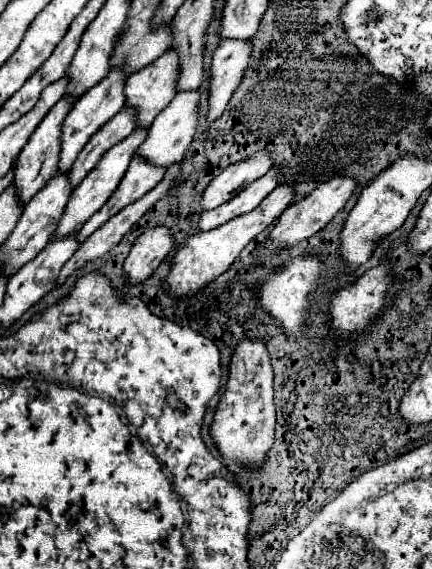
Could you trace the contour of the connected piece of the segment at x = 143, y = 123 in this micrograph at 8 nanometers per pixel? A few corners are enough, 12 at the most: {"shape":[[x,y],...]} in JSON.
{"shape":[[166,51],[126,81],[126,105],[148,127],[178,93],[180,57]]}

